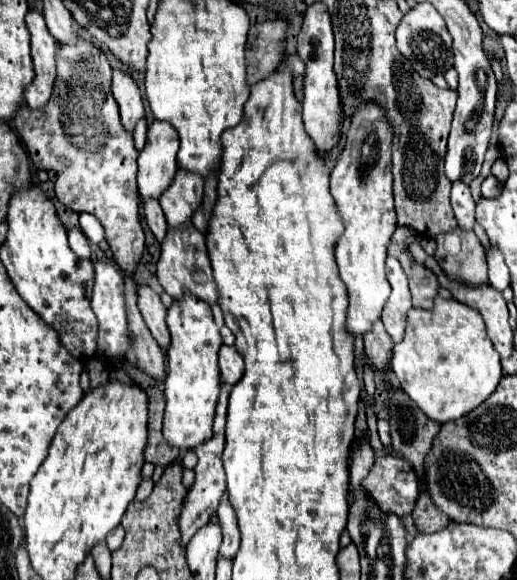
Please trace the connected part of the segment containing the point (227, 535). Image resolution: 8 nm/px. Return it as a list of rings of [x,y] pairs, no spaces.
[[[224,494],[224,498],[220,500],[218,520],[220,520],[222,536],[224,536],[222,546],[220,546],[220,556],[234,558],[234,554],[238,552],[238,546],[240,546],[240,530],[238,530],[238,522],[236,522],[236,512],[232,510],[232,504],[228,502],[228,494]]]

